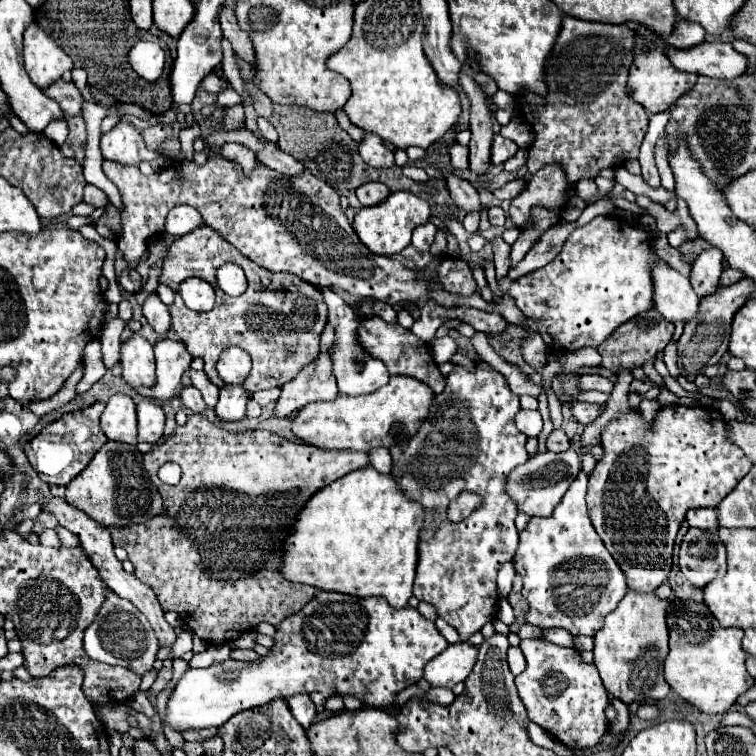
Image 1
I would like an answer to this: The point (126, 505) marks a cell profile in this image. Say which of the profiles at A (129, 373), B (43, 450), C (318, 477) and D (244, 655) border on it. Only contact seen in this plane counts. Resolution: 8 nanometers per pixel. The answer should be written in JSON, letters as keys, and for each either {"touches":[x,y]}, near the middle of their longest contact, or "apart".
{"A":"apart","B":{"touches":[87,463]},"C":{"touches":[157,492]},"D":"apart"}

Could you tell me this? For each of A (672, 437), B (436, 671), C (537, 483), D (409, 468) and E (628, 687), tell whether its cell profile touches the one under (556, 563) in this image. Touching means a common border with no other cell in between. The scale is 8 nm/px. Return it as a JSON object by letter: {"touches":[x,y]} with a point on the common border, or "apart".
{"A":{"touches":[601,538]},"B":"apart","C":{"touches":[560,500]},"D":{"touches":[517,546]},"E":{"touches":[610,610]}}

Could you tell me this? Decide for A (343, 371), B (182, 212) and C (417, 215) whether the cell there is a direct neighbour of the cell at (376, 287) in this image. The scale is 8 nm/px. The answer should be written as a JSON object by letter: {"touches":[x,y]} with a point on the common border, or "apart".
{"A":{"touches":[329,288]},"B":{"touches":[182,204]},"C":{"touches":[365,244]}}

